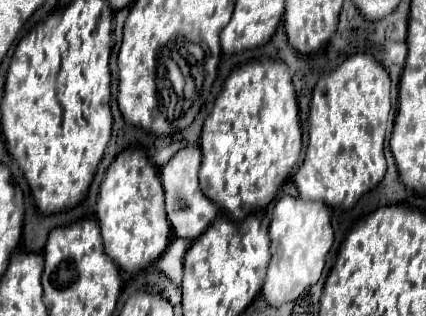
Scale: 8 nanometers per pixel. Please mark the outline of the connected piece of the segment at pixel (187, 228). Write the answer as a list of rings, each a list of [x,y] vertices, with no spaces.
[[[188,145],[180,149],[162,169],[160,169],[160,179],[162,187],[166,193],[166,213],[168,221],[172,223],[174,235],[180,239],[194,241],[196,235],[202,235],[206,227],[214,223],[218,217],[218,207],[202,193],[200,183],[198,183],[198,169],[200,169],[200,147],[198,145]]]

